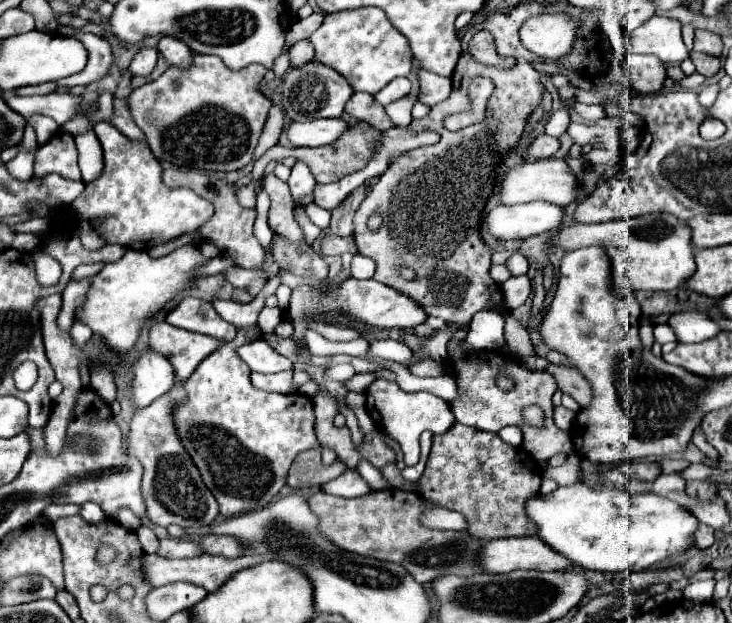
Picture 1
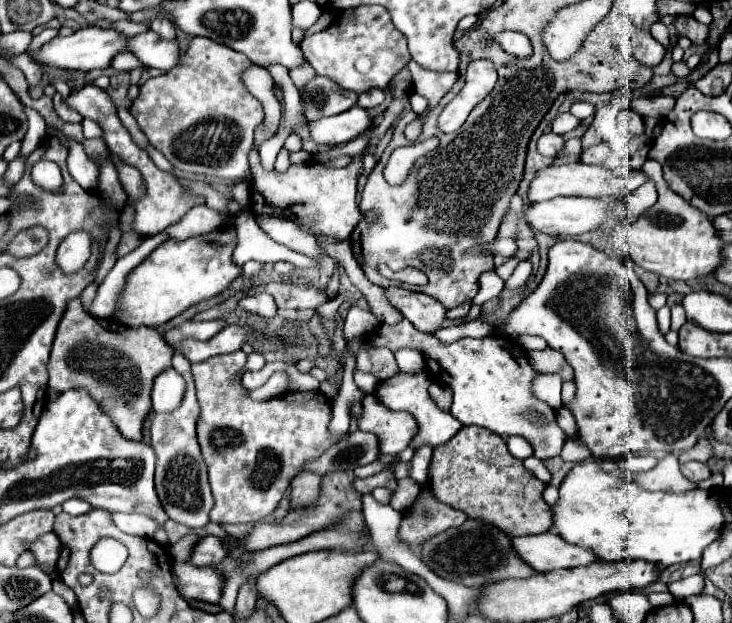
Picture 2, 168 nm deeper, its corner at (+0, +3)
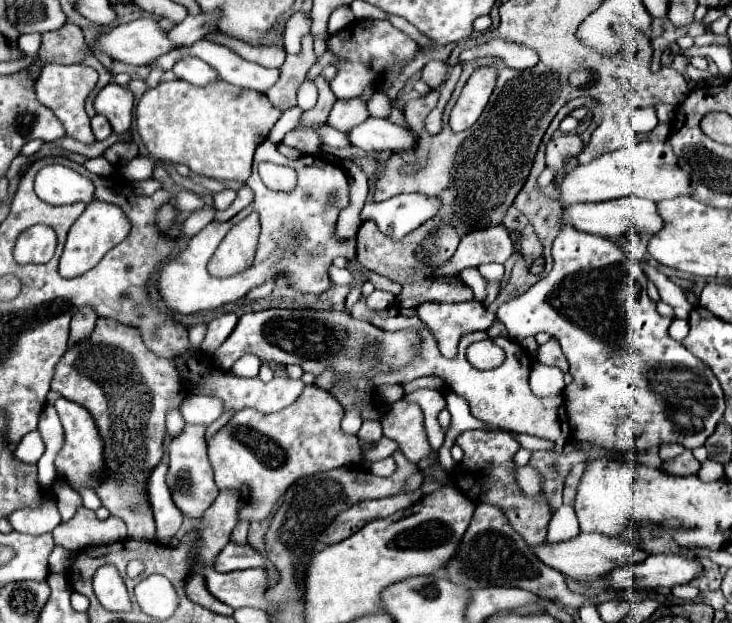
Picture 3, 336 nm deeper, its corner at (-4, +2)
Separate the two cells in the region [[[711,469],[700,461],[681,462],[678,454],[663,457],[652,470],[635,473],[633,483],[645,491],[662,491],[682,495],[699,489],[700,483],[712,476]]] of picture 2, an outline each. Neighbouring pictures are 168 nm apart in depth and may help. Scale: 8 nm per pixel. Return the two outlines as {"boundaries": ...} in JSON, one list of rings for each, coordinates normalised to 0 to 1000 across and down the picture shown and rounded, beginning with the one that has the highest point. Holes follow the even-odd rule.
{"boundaries":[[[[926,729],[911,730],[891,754],[867,759],[863,772],[881,788],[904,788],[925,795],[955,785],[951,774],[943,772],[932,761],[929,748]]],[[[934,740],[930,742],[929,756],[937,767],[941,767],[943,772],[956,775],[966,767],[973,764],[971,753],[964,743],[959,743],[956,740],[944,740],[936,743]]]]}

